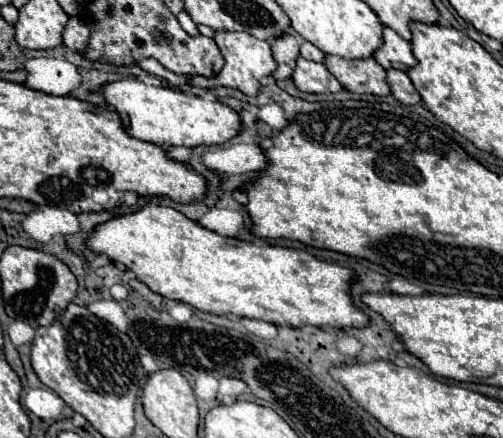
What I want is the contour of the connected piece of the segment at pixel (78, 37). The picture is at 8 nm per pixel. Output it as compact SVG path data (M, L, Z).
M71 18L67 24L67 30L63 32L63 42L67 48L75 50L75 52L85 52L87 44L89 44L89 28L83 20L79 18Z

